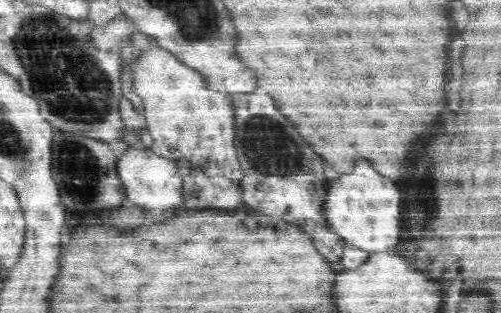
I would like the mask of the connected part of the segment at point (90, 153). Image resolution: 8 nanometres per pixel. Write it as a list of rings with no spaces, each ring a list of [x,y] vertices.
[[[56,131],[52,173],[62,205],[74,215],[84,215],[96,209],[128,204],[124,184],[117,172],[118,160],[119,154],[110,148],[110,144],[84,137],[64,137]]]

